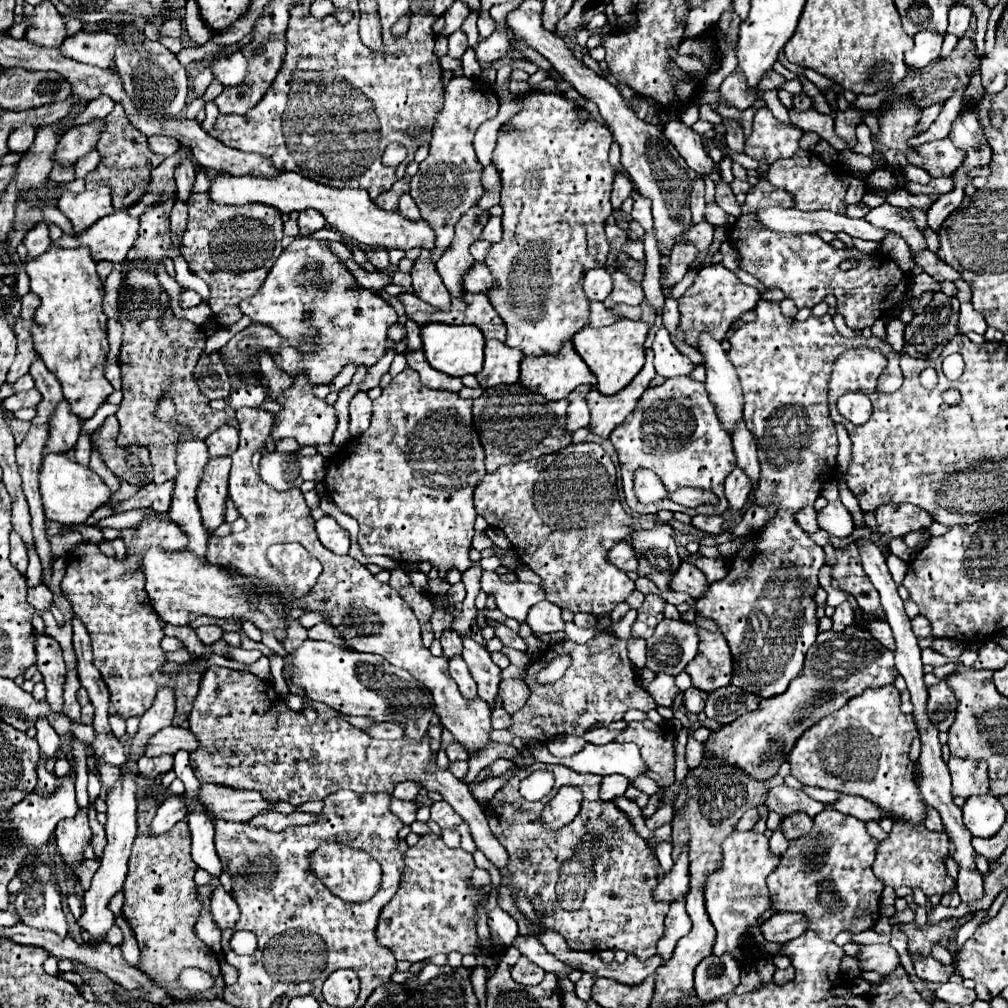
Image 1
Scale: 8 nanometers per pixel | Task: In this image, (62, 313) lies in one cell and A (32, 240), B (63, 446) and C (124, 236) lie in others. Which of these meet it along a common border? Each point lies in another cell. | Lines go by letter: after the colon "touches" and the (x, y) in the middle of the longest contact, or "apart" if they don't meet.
A: touches (39, 255)
B: touches (71, 411)
C: touches (77, 247)

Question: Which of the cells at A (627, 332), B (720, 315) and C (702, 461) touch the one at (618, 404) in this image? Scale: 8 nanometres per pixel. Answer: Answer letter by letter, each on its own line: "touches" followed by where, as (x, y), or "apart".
A: touches (628, 384)
B: apart
C: touches (628, 414)

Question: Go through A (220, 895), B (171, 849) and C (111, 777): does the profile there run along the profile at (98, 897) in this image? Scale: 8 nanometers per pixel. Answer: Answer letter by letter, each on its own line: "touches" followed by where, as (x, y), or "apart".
A: apart
B: touches (132, 842)
C: touches (116, 782)

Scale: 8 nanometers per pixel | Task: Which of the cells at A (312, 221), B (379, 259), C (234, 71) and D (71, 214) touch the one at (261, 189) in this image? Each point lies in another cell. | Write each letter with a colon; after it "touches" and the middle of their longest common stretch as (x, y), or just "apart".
A: touches (316, 211)
B: touches (375, 247)
C: apart
D: apart

